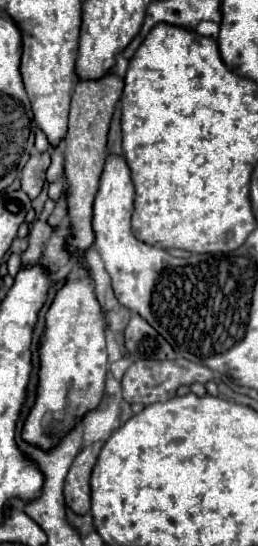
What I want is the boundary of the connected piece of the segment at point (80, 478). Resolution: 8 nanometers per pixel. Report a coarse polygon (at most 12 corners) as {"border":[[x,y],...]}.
{"border":[[101,443],[83,449],[65,479],[65,505],[89,511],[89,477]]}

